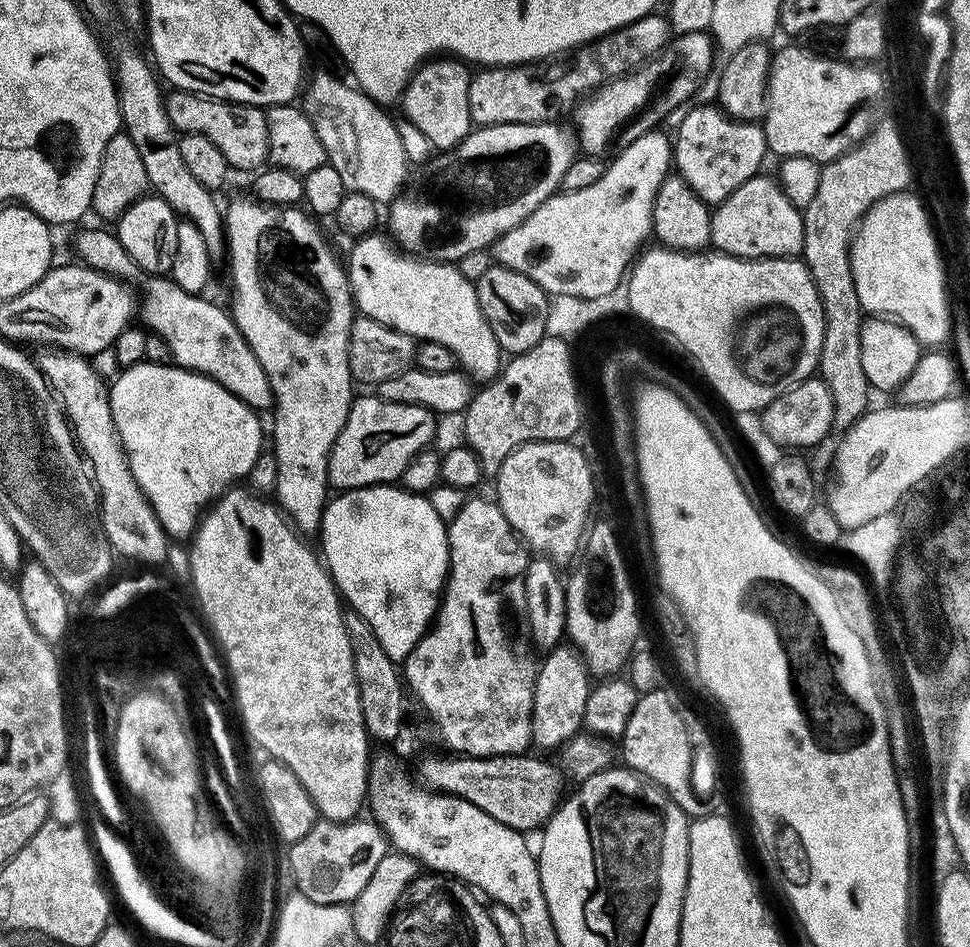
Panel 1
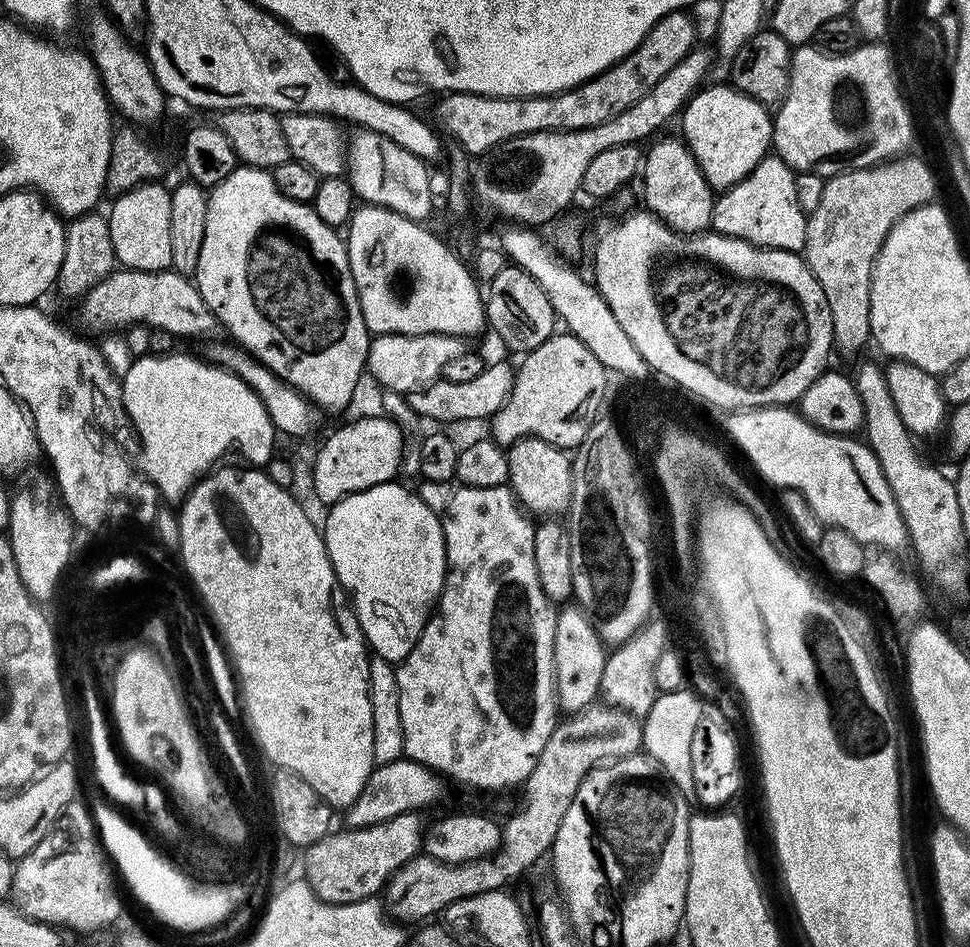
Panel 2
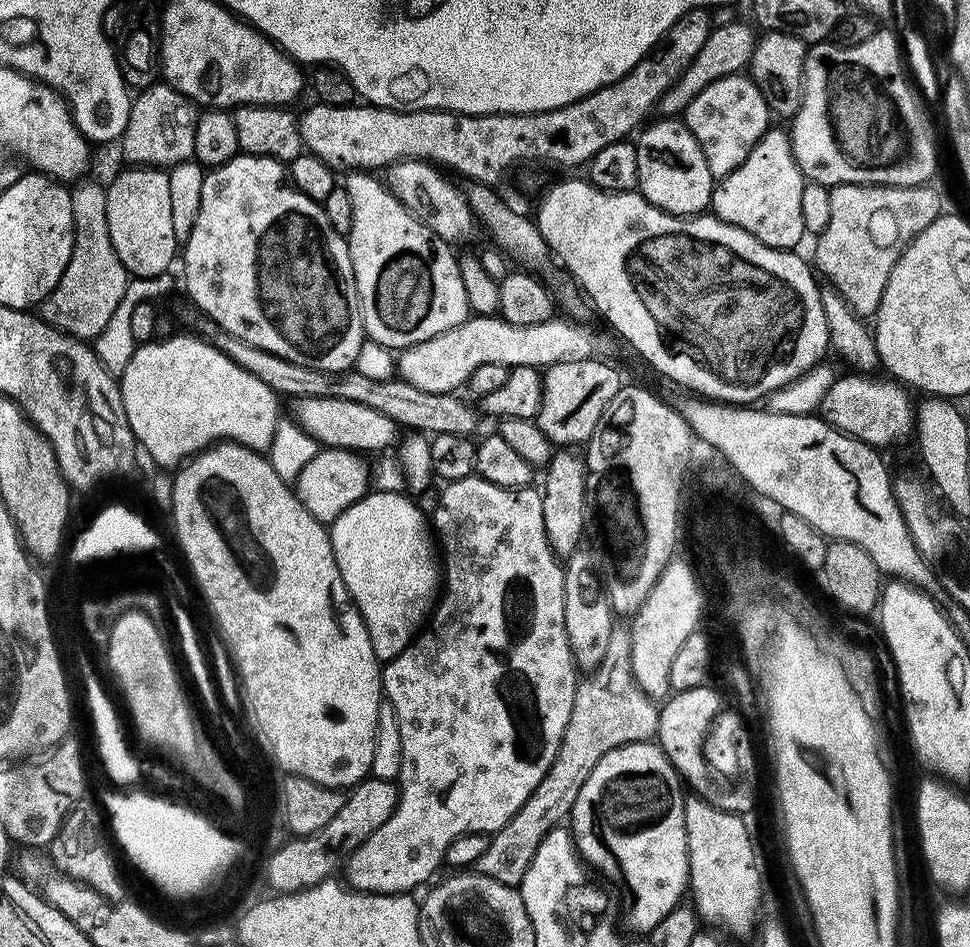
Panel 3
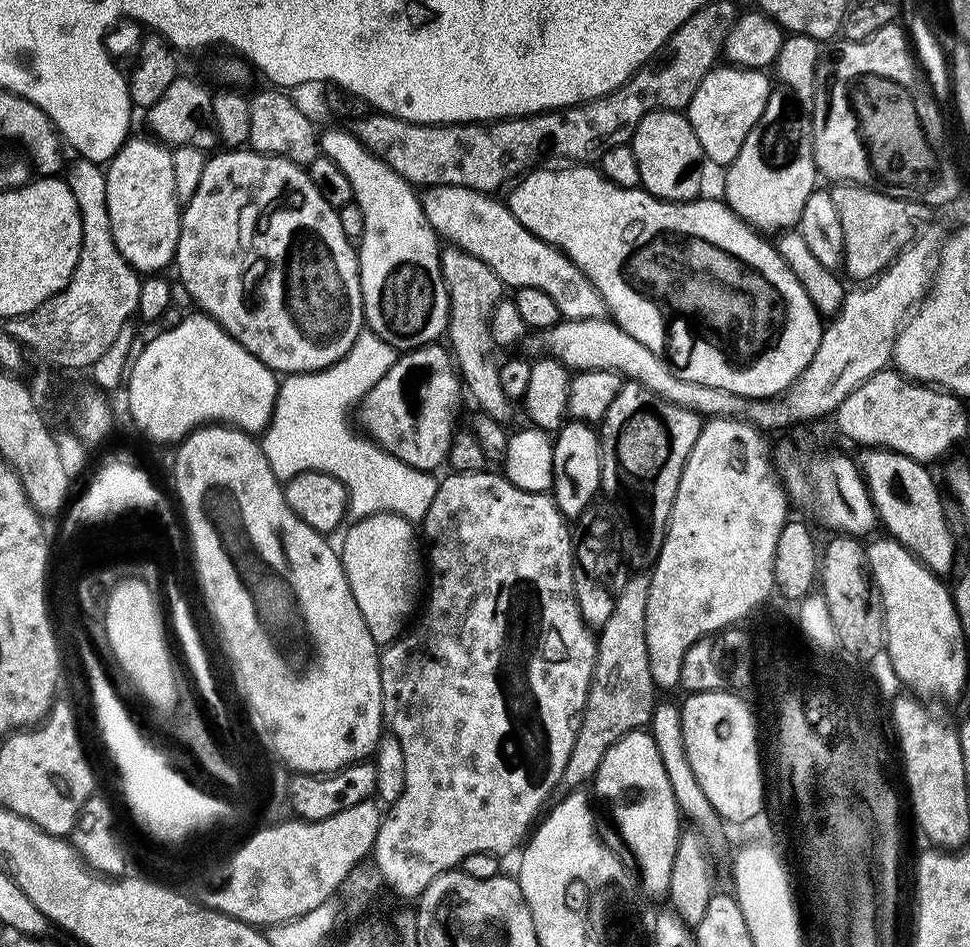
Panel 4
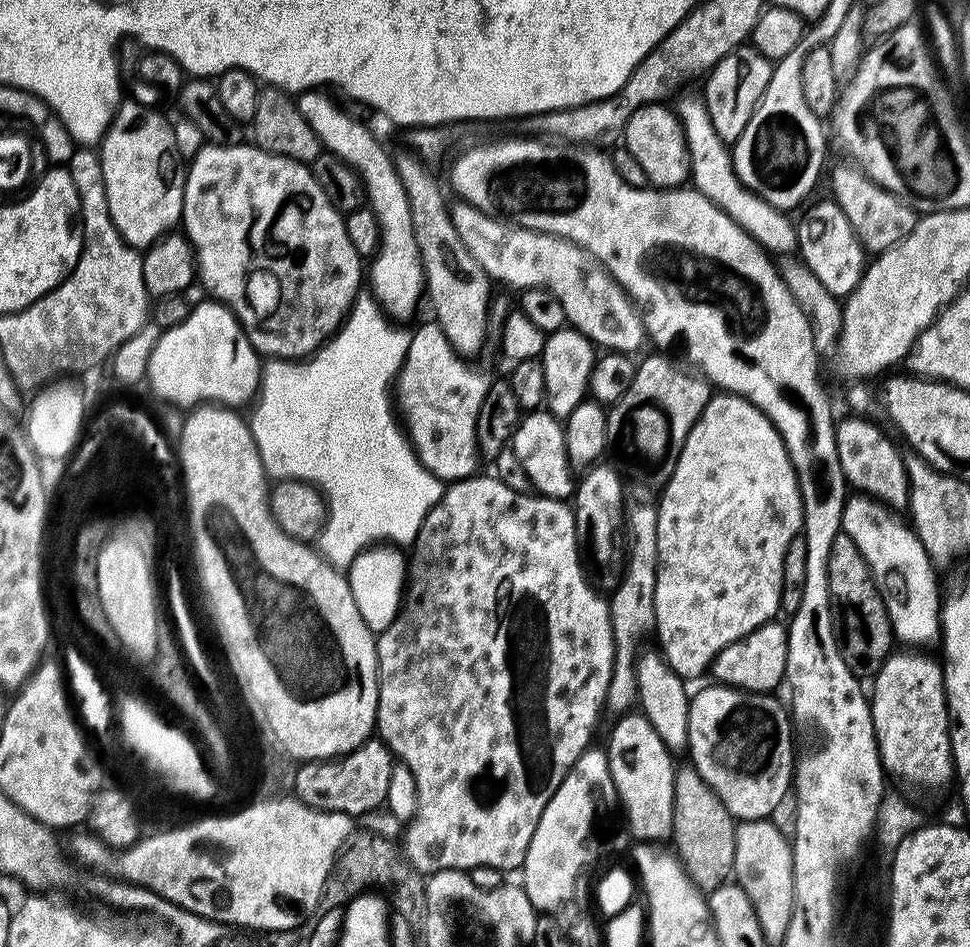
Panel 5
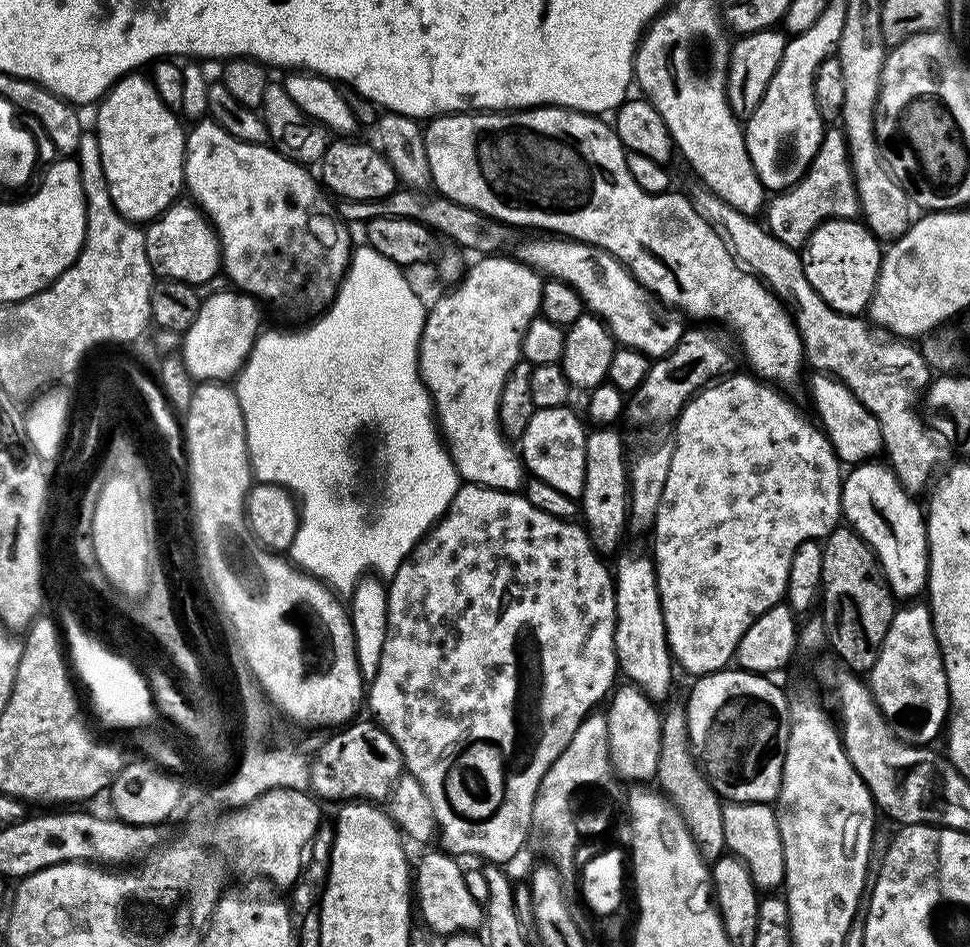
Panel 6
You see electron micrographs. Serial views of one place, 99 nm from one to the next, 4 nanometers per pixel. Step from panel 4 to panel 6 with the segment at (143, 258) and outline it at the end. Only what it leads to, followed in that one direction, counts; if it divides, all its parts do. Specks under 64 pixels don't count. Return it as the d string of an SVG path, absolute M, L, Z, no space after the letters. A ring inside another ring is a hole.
M129 74L117 80L99 101L94 131L102 150L102 170L106 170L106 182L110 186L110 198L126 219L133 222L151 222L181 199L185 191L184 142L186 128L181 117L167 108L158 98L151 79L144 74Z

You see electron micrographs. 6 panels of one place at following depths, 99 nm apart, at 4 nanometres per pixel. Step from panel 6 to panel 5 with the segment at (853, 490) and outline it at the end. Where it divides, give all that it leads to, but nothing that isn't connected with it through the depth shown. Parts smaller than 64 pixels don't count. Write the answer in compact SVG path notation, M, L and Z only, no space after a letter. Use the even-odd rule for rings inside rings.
M852 494L844 501L840 527L868 563L870 575L880 589L883 611L892 623L893 637L904 646L924 646L920 644L932 644L935 640L937 643L942 636L942 595L936 585L937 573L915 531L896 516L899 515L879 500Z

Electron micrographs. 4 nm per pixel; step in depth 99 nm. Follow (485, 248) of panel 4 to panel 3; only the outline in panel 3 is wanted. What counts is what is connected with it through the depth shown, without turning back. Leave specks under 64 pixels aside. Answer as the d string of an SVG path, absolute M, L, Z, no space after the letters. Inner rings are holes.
M420 160L390 164L386 169L388 189L396 195L398 202L402 202L402 206L406 206L406 210L421 220L435 236L457 242L456 240L464 240L471 234L474 217L467 195L461 189L459 192L447 178L449 179L439 167Z

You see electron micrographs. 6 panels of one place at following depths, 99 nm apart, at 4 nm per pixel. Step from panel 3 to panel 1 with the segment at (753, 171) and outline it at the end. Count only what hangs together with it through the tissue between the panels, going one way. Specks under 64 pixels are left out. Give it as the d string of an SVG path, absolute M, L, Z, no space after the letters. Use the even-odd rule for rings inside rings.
M765 174L751 176L712 212L711 247L743 260L796 258L804 251L804 217L781 185Z

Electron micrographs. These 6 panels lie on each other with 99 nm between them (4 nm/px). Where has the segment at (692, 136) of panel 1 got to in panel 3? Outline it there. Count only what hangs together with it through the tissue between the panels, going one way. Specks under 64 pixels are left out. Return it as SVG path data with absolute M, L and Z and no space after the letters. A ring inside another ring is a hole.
M744 74L718 78L718 82L710 82L694 102L690 102L682 113L684 125L698 138L698 146L702 146L702 154L706 154L706 166L710 166L710 174L714 178L730 175L746 158L750 158L750 150L758 146L758 142L768 133L770 127L770 111L762 90L755 82Z

